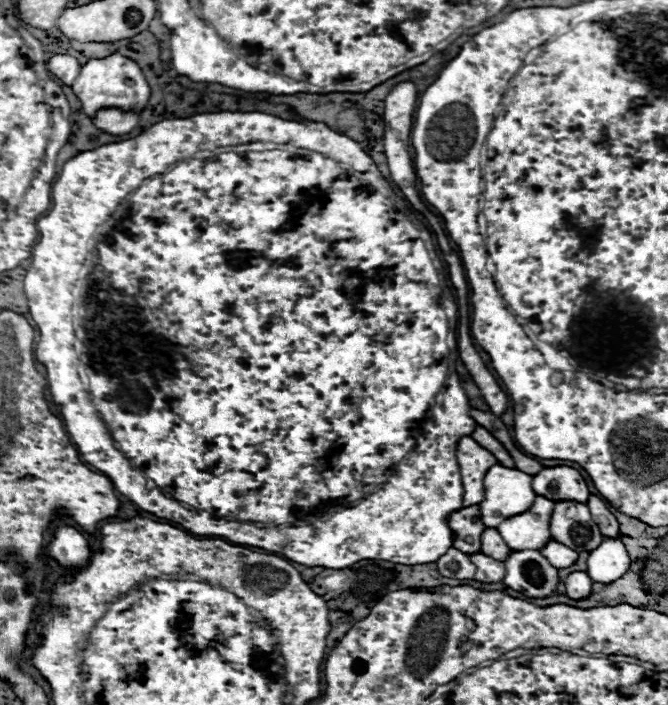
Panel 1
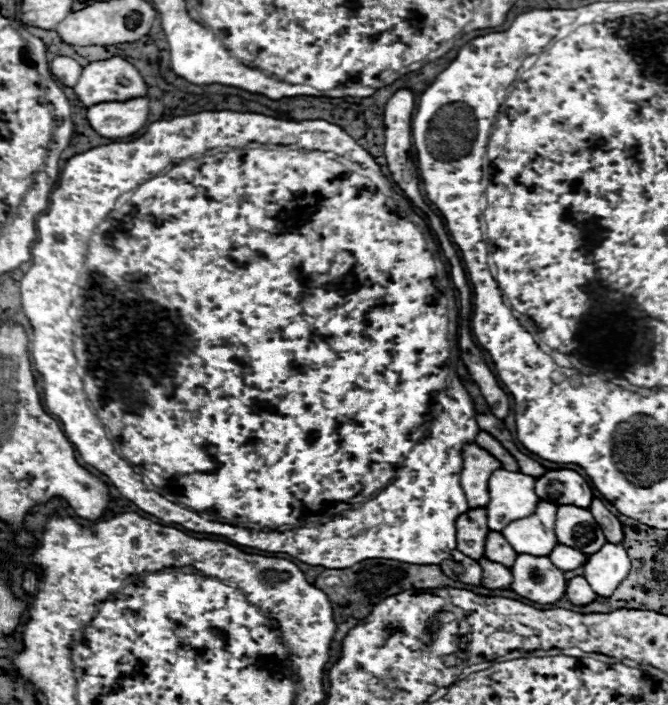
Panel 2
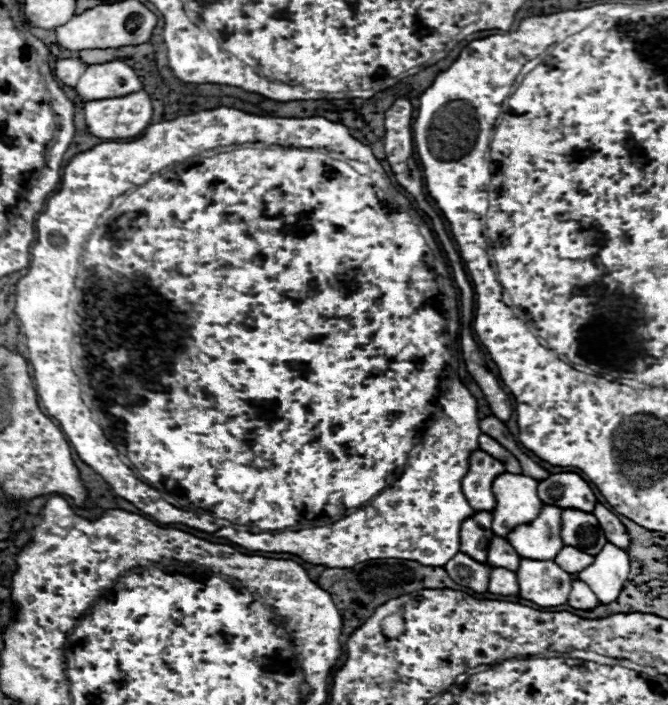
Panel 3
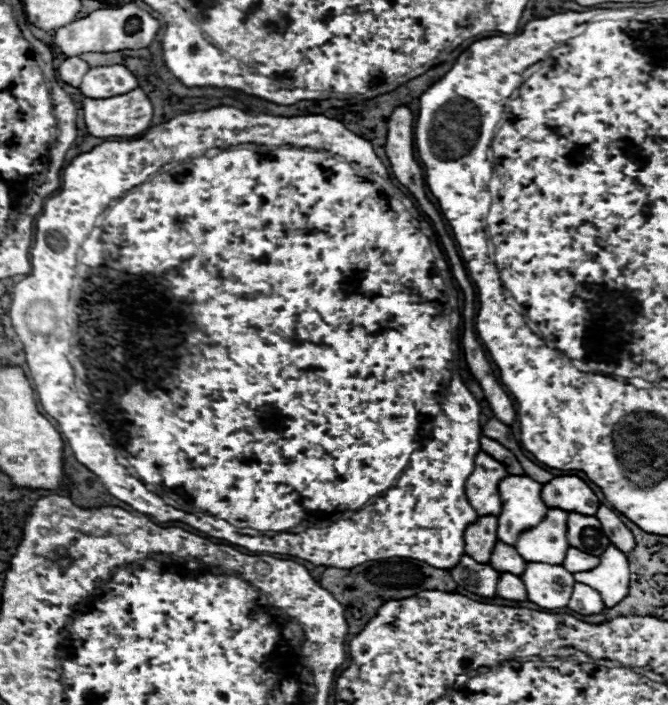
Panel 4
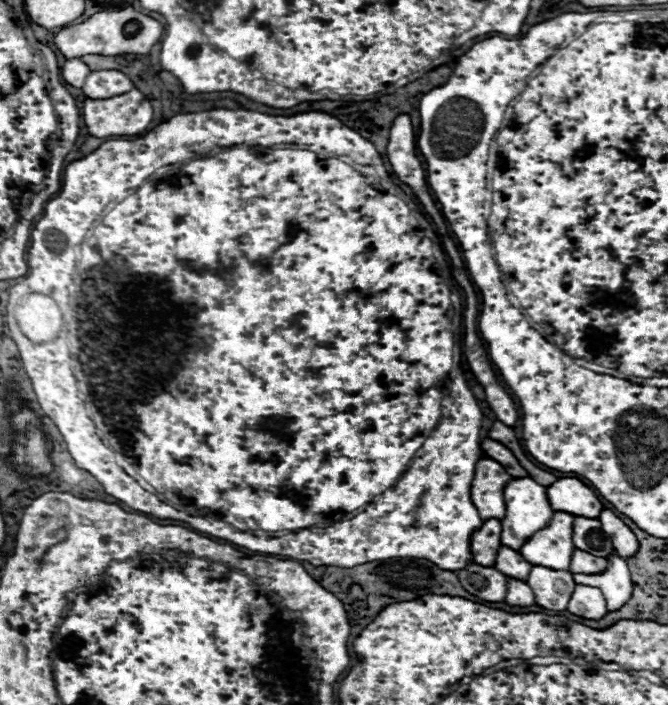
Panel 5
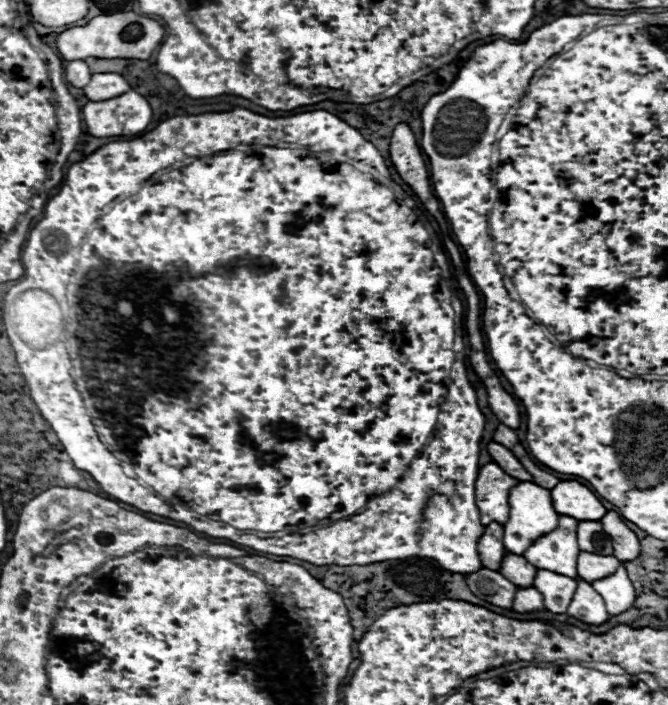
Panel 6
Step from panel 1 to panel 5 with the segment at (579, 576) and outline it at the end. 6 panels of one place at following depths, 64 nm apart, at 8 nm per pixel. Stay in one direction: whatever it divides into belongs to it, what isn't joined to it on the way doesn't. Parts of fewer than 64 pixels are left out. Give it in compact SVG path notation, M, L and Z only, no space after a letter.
M576 584L568 604L568 612L586 620L600 620L604 618L604 614L608 614L602 592L598 588L584 586L584 584Z

